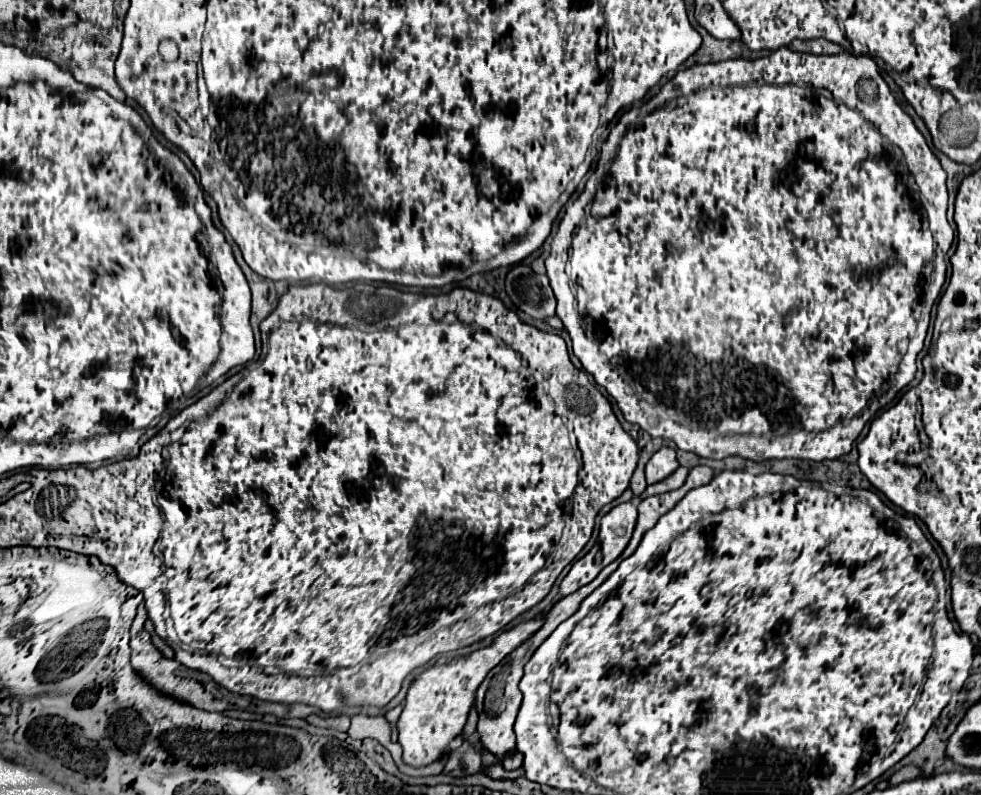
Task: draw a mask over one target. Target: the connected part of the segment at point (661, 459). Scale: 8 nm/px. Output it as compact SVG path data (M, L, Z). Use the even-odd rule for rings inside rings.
M662 447L660 451L656 451L652 455L652 459L646 465L646 481L648 481L648 485L654 485L654 483L666 479L678 467L680 465L678 465L678 459L676 459L676 451L670 449L670 447Z

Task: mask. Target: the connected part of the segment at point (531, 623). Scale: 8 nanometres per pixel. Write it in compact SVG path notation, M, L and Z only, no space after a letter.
M544 613L534 619L522 621L516 627L500 633L492 645L472 651L470 655L462 655L442 665L432 665L424 669L410 685L408 695L404 699L402 715L396 721L398 743L404 749L404 761L412 767L426 767L434 761L446 759L450 755L450 743L462 735L468 713L474 705L476 689L484 681L484 677L514 649L520 647L526 639L530 639L544 625Z

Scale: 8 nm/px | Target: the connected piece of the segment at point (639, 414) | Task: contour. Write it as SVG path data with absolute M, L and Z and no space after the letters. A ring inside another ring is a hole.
M782 47L768 57L754 61L738 57L710 65L696 65L690 71L680 71L644 105L628 109L612 131L624 133L612 135L602 149L596 171L596 179L602 181L598 183L594 197L590 197L590 205L582 207L580 197L566 209L558 233L554 235L550 257L546 259L548 279L558 301L556 315L570 333L574 355L584 369L616 399L626 421L642 427L652 437L674 441L678 449L696 453L698 457L724 459L728 455L742 455L752 461L824 461L850 453L864 425L914 379L914 363L924 347L931 309L945 282L945 258L954 239L954 230L946 221L946 171L930 151L914 121L894 99L874 59L856 57L852 53L796 53ZM578 237L590 241L592 253L588 253L586 247L584 253L580 253L580 249L574 253Z

